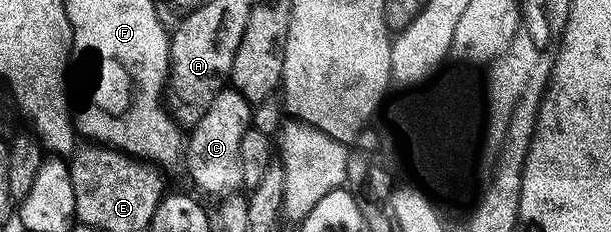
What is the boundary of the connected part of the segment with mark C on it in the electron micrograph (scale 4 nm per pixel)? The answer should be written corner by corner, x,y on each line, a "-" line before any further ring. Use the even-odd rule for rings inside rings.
235,88
221,89
211,102
211,107
207,107
207,115
192,126
190,133
193,134
185,149
185,169
203,192
210,193
215,199
222,199
242,188
239,143
243,143
243,135
250,128
251,102

